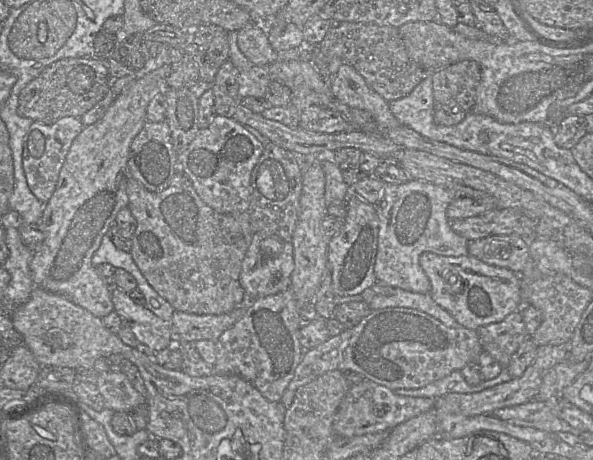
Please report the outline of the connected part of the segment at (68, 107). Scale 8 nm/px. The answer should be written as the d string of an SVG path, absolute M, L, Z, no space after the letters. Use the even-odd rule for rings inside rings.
M96 57L62 58L48 65L20 92L17 113L33 121L53 124L64 117L81 118L104 98L112 79L103 59Z

